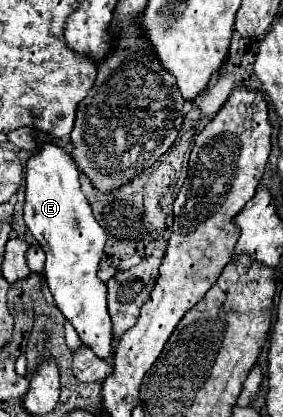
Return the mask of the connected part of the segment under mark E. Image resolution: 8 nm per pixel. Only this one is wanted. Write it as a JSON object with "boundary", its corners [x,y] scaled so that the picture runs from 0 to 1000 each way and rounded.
{"boundary":[[[120,307],[134,365],[92,388],[85,532],[163,604],[155,657],[198,734],[254,772],[290,820],[353,859],[389,859],[396,772],[375,739],[375,681],[339,662],[360,619],[375,556],[339,532],[325,499],[283,451],[283,422],[247,369],[205,345],[155,336]]]}

